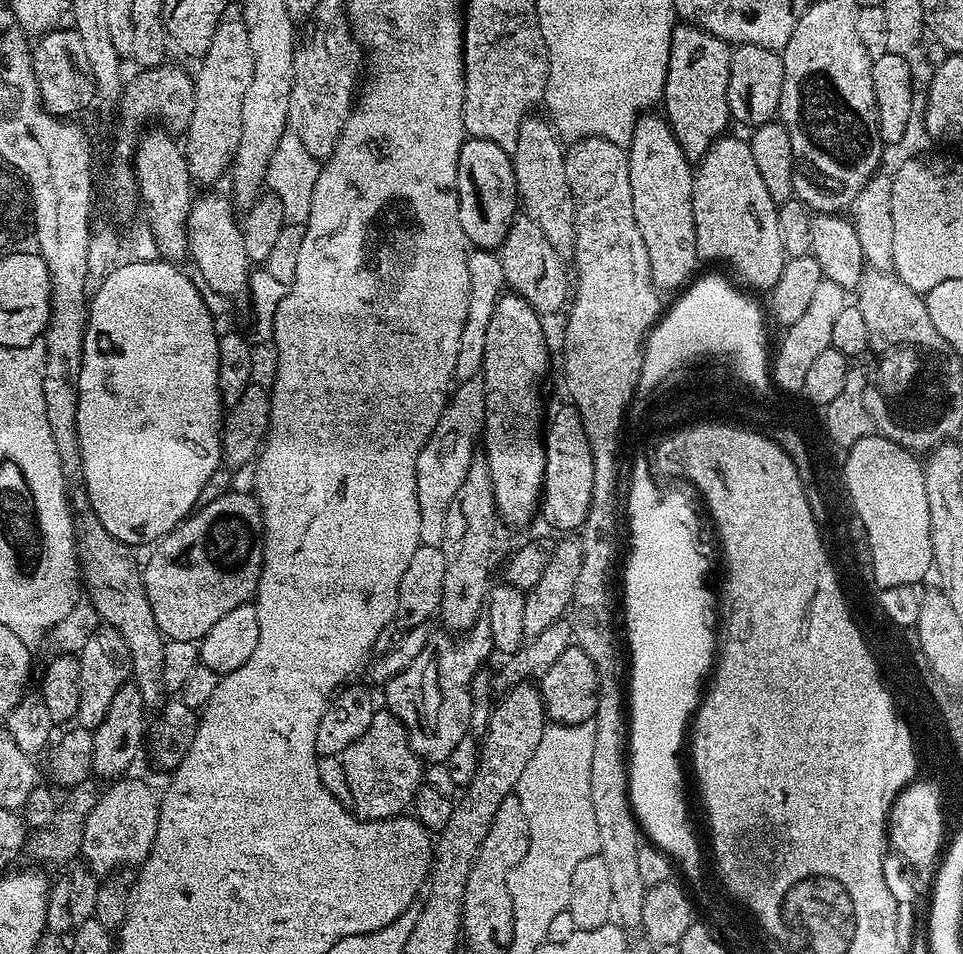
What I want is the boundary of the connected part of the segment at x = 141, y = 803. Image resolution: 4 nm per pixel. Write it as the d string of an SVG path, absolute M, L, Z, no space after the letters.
M121 778L109 783L99 793L94 810L86 818L86 830L82 830L80 856L85 860L87 871L97 878L107 878L114 872L131 869L143 864L150 854L158 830L160 806L158 796L148 784L140 780Z

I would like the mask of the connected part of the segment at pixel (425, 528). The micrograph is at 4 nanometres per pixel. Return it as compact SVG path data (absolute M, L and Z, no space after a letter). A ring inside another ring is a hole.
M483 379L463 381L451 393L448 407L440 415L440 421L426 446L418 454L416 463L416 497L420 507L420 542L438 548L442 542L442 534L446 531L446 510L458 486L466 480L466 470L474 458L472 442L474 430L484 423L486 410L486 390Z

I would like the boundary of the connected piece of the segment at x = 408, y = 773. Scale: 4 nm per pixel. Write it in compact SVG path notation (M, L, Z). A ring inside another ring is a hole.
M378 710L370 718L366 734L346 746L340 761L350 785L351 811L362 820L391 820L401 815L422 787L422 761L414 754L402 722L387 710Z

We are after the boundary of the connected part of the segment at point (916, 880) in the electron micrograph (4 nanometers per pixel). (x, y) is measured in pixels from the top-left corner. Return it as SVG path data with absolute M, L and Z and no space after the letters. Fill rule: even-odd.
M918 780L896 797L889 812L888 840L895 853L912 867L912 884L915 895L931 893L935 883L935 863L941 855L946 838L946 811L942 807L943 789L928 781Z

